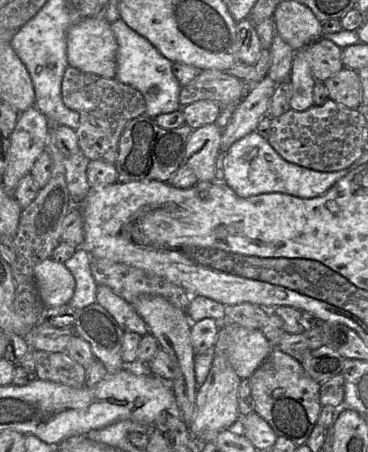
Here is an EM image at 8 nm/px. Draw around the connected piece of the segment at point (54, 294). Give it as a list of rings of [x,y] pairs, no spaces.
[[[51,258],[34,268],[38,295],[45,308],[68,304],[75,289],[75,278],[64,263]]]

